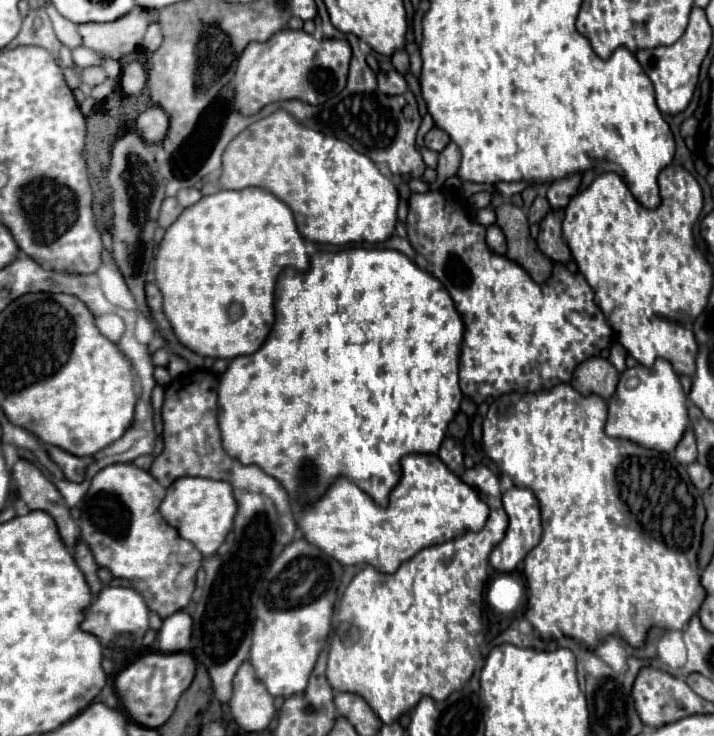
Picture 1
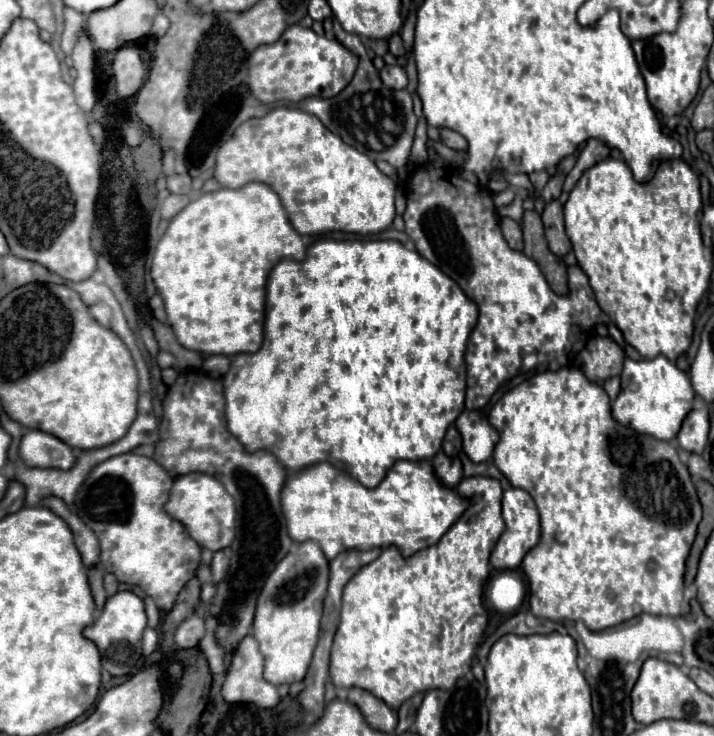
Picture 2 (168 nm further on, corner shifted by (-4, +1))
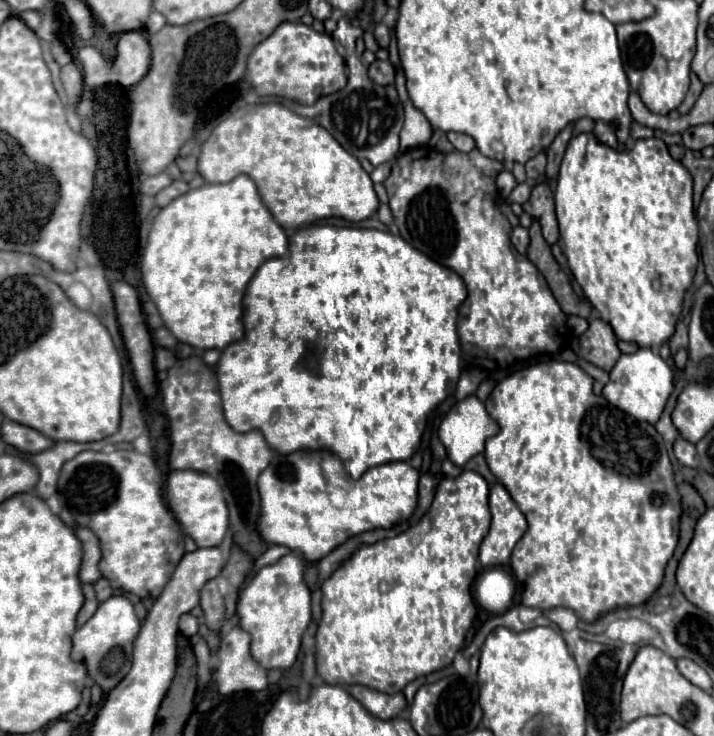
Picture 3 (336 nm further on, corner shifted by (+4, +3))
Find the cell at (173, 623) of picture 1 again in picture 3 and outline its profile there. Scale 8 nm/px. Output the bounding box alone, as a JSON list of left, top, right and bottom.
[180,614,198,638]

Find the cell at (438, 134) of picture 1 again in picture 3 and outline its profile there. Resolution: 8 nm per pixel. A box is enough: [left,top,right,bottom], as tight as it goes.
[448,132,476,152]

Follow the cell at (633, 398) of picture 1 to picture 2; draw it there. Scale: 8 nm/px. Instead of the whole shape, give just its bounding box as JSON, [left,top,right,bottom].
[612,356,694,440]

